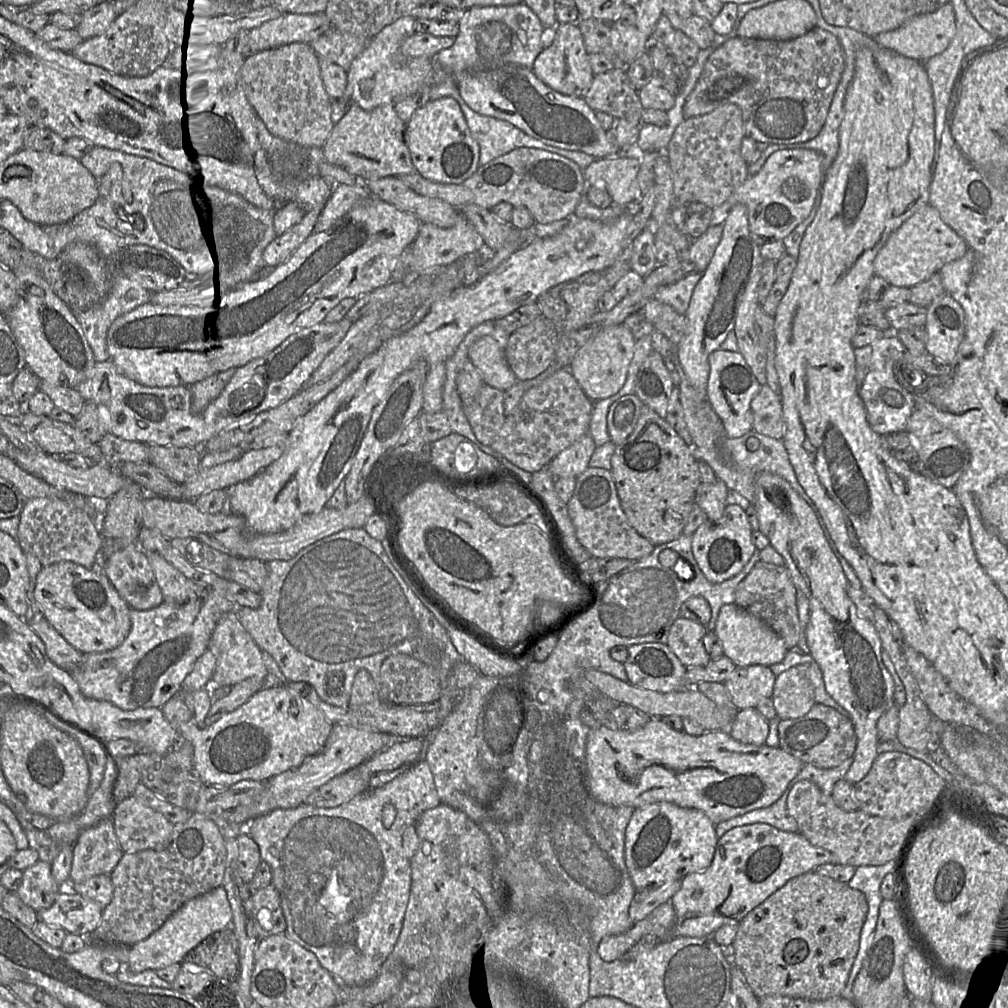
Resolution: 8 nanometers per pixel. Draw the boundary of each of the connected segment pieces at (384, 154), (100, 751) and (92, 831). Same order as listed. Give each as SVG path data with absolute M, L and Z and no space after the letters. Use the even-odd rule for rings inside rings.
M350 103L346 114L334 124L322 146L324 160L343 168L357 177L359 182L416 173L405 142L405 128L406 124L394 110L394 103L381 105L371 111Z
M49 711L48 713L43 713L43 715L47 721L49 721L59 730L70 735L80 745L90 772L90 796L102 783L108 761L109 759L113 759L113 757L111 757L107 753L101 740L82 731L76 726L63 721L62 719L54 715L51 711Z
M104 819L81 832L72 845L71 883L97 875L110 875L124 855L111 819Z

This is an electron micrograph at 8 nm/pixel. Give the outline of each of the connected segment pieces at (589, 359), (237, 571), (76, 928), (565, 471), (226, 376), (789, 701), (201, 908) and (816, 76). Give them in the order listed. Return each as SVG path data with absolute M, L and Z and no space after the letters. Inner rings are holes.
M622 323L603 329L577 352L569 370L592 402L611 397L623 387L634 355L635 344L633 334Z
M174 538L172 548L195 568L261 592L268 576L267 563L222 553L195 538Z
M61 885L52 906L39 912L39 920L70 934L88 936L99 925L103 908L91 899L72 893L67 885Z
M587 433L560 452L548 464L548 468L556 478L578 477L589 467L588 463L595 449L595 442Z
M237 368L216 373L202 381L189 386L192 394L191 411L202 413L214 401L229 383Z
M809 664L793 666L776 676L772 700L780 719L799 718L815 704Z
M222 886L191 899L173 913L164 924L149 937L130 947L128 961L129 971L140 973L148 969L158 970L182 962L186 954L196 947L204 938L216 931L230 927L231 922L232 910L227 898L226 890Z
M817 27L790 41L735 37L710 55L684 104L683 115L685 119L702 116L722 105L734 104L742 112L745 137L767 144L807 142L823 128L844 69L844 51L838 38Z

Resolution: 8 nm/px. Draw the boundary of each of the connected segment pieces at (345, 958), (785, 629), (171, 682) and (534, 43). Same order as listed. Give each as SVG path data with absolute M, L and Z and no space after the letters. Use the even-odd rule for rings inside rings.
M425 740L421 759L409 770L382 786L375 789L367 789L365 792L338 807L317 808L309 804L302 804L297 808L278 808L253 819L250 823L246 824L244 829L244 832L250 835L258 845L261 861L266 862L271 869L271 884L279 894L281 908L287 924L284 935L313 953L320 965L343 985L362 987L370 984L376 978L382 964L393 951L401 933L411 891L411 861L403 850L402 835L409 826L416 823L423 812L441 804L430 767L424 761L427 747L428 740ZM387 804L394 806L396 809L396 816L390 828L385 827L382 820L383 808Z
M759 560L736 586L735 604L751 612L771 627L784 641L787 650L799 640L799 618L796 606L796 588L784 566Z
M213 590L184 604L164 601L149 610L129 607L131 629L125 640L112 650L83 654L78 669L69 673L87 698L110 702L122 710L161 708L180 692L184 679L207 650L217 622L235 607L224 593Z
M524 3L511 6L474 6L466 10L458 25L459 33L454 44L435 56L437 64L450 72L488 69L507 64L517 64L531 70L535 59L544 49L541 45L544 26L532 9Z

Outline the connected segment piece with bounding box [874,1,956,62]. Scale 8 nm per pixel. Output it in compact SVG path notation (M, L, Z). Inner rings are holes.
M949 1L934 12L918 15L894 30L877 34L874 39L883 48L925 62L929 58L942 53L950 44L955 33L954 8Z

